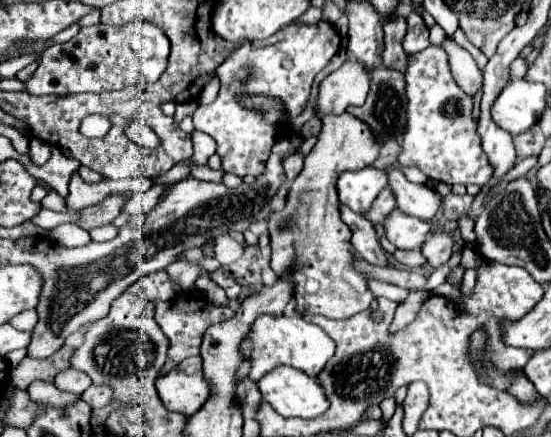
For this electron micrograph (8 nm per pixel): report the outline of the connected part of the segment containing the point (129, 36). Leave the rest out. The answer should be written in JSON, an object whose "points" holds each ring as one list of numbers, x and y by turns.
{"points":[[136,20,124,28,112,28,106,24,86,26,86,28,80,28,80,32,72,40,68,40,64,44,54,44,44,52,38,70,26,82,28,94,32,94,32,96,42,96,42,94,64,96,64,94,72,94,72,92,122,90,124,86,134,86,138,82,156,82,162,76,162,72,166,70,168,54,170,54,168,36,160,28,152,26,146,20]]}

